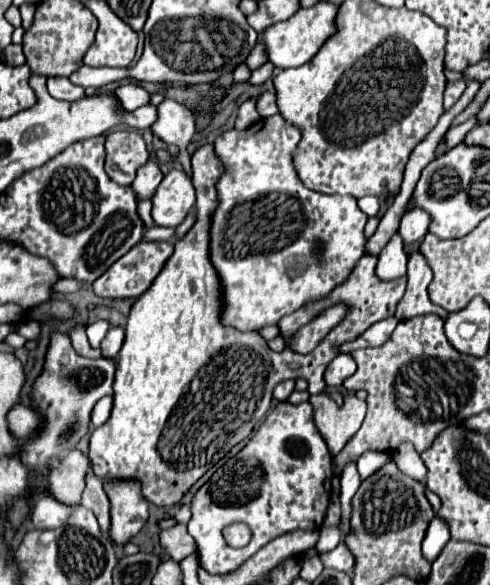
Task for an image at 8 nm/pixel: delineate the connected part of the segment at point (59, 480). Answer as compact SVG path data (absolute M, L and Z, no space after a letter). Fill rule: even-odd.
M72 450L62 458L58 470L50 474L50 494L64 504L80 504L88 472L90 472L88 454Z

